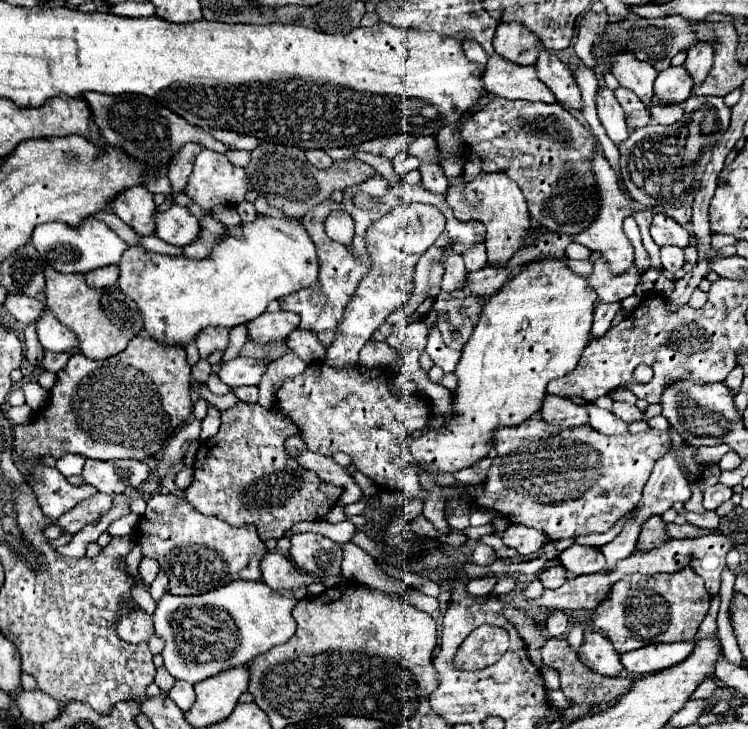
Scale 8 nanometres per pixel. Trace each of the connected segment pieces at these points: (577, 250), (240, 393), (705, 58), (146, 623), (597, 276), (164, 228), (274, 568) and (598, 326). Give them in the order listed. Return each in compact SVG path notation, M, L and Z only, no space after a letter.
M570 243L566 247L566 257L568 259L582 259L582 261L586 261L586 259L590 259L590 255L592 255L592 251L590 249L584 249L578 243Z
M236 387L232 391L240 401L246 401L246 403L256 403L258 399L258 387Z
M700 41L698 45L694 45L688 51L688 59L684 63L684 69L690 73L690 77L694 81L694 87L704 83L704 77L712 69L712 63L714 63L714 47L712 47L712 43Z
M134 607L124 617L120 617L120 621L116 623L116 635L122 641L128 641L132 645L144 643L154 635L152 617L144 609Z
M594 261L594 271L588 275L588 285L596 291L598 303L616 303L630 295L634 295L634 287L640 281L640 273L636 267L632 267L632 273L626 273L624 277L612 277L608 273L608 265L604 261Z
M172 205L168 211L156 213L156 235L170 245L186 247L200 235L200 219L188 207Z
M266 553L266 557L262 559L262 581L278 591L306 587L312 583L324 583L324 577L307 573L304 576L289 557L278 553Z
M620 303L618 305L598 305L594 309L594 323L592 323L592 331L590 331L590 335L594 339L600 339L606 335L606 331L610 329L610 323L612 323L618 309L620 309Z

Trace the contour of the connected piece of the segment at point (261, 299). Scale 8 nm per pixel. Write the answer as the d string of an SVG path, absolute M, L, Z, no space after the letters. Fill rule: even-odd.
M260 217L254 223L246 223L242 231L244 231L242 239L228 233L216 245L216 249L208 259L188 259L184 255L168 257L150 253L144 247L130 247L128 253L124 253L120 261L118 285L124 291L124 295L128 295L136 303L142 315L142 329L152 339L166 345L188 345L206 327L232 329L236 325L246 325L258 315L262 315L272 299L280 299L316 281L318 277L316 247L308 237L306 229L302 227L302 221L292 217L284 219Z

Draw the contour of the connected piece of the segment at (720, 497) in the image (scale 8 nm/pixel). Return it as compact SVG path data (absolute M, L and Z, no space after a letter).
M712 485L704 489L704 509L716 509L718 505L722 505L724 501L728 501L732 497L732 489L726 485Z

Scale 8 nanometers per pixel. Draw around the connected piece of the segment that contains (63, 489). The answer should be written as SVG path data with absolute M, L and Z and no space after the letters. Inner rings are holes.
M40 465L36 475L38 475L38 479L36 481L28 479L28 483L32 485L36 499L40 503L40 509L48 519L58 519L62 513L72 509L76 503L98 493L92 485L80 485L80 487L70 485L64 475L60 475L58 471L54 471L50 467ZM44 487L48 489L48 493L42 491Z

